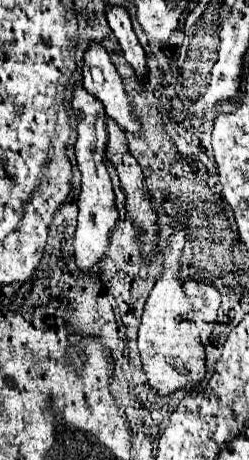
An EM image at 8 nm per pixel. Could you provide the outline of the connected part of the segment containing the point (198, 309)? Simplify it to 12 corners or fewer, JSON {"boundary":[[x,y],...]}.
{"boundary":[[186,280],[190,320],[202,330],[202,344],[216,322],[220,294],[212,286]]}

